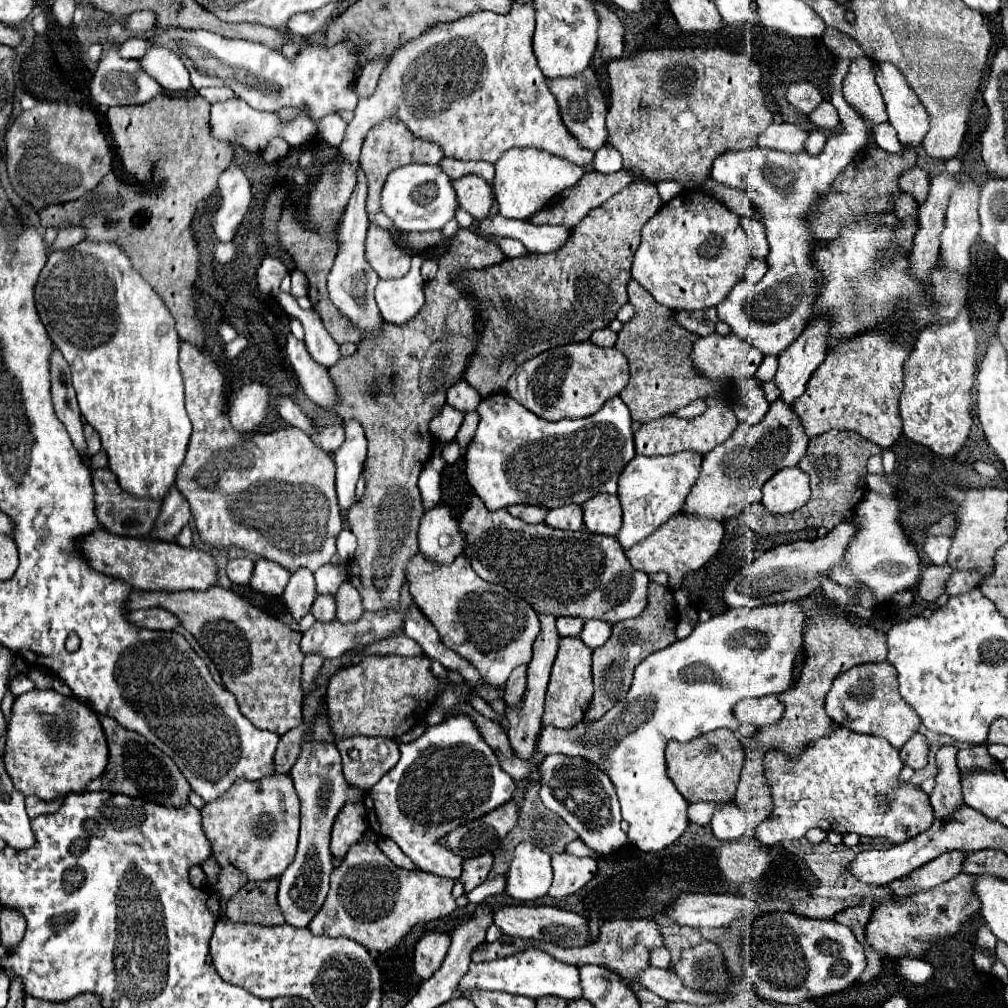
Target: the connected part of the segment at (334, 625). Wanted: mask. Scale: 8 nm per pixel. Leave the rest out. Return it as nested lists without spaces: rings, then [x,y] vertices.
[[[405,583],[401,587],[401,593],[399,593],[399,607],[397,609],[383,609],[383,611],[365,611],[361,615],[361,619],[353,621],[353,623],[339,623],[339,619],[333,619],[329,623],[315,623],[313,627],[309,627],[305,633],[303,633],[303,639],[301,639],[301,649],[303,653],[315,653],[323,659],[335,659],[339,655],[345,655],[349,651],[353,651],[355,647],[367,647],[369,643],[375,643],[375,641],[381,641],[381,639],[387,639],[399,631],[403,631],[405,627],[405,617],[409,613],[411,607],[417,607],[415,599],[411,597],[409,593],[409,585]]]

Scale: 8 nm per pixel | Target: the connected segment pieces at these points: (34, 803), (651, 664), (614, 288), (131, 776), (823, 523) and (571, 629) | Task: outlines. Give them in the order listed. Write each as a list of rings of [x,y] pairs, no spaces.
[[[33,795],[25,797],[27,813],[29,813],[31,819],[37,817],[37,815],[43,815],[43,813],[53,813],[53,811],[57,811],[59,805],[61,805],[61,801],[63,801],[63,797],[55,799],[55,803],[47,803],[47,801],[43,801],[43,799],[39,799],[39,797],[33,797]]]
[[[787,601],[783,605],[767,605],[755,609],[729,609],[723,615],[715,615],[709,621],[699,621],[687,639],[675,641],[671,647],[651,653],[635,667],[633,683],[627,697],[615,707],[611,707],[601,719],[585,721],[581,719],[571,729],[541,727],[537,737],[537,751],[547,755],[573,755],[583,757],[589,763],[603,769],[617,789],[621,801],[621,811],[625,821],[631,825],[627,831],[629,843],[641,851],[657,851],[671,845],[687,829],[687,799],[675,789],[667,775],[665,747],[669,741],[691,741],[709,733],[717,727],[727,727],[731,731],[739,729],[739,721],[733,715],[737,701],[747,697],[763,697],[771,693],[781,693],[789,689],[795,655],[803,653],[801,629],[803,629],[803,609],[799,601]]]
[[[635,181],[611,199],[607,199],[603,205],[591,209],[589,215],[573,229],[573,237],[569,239],[569,243],[563,245],[559,251],[545,255],[529,253],[525,257],[505,259],[503,263],[483,271],[463,273],[463,277],[459,279],[461,285],[467,285],[475,293],[483,311],[481,341],[471,357],[465,381],[473,385],[485,399],[491,393],[503,391],[515,369],[541,351],[567,343],[587,341],[595,329],[607,327],[615,319],[615,313],[621,309],[621,305],[627,303],[627,281],[631,279],[633,255],[641,243],[641,229],[647,219],[651,219],[659,211],[661,205],[663,201],[653,183]]]
[[[97,713],[99,723],[103,725],[107,743],[109,743],[109,765],[105,773],[91,781],[87,791],[113,791],[125,793],[127,797],[137,797],[143,801],[151,801],[163,807],[177,807],[183,809],[189,803],[191,785],[175,765],[175,761],[165,755],[159,747],[149,743],[143,735],[121,727],[113,717]]]
[[[827,431],[819,437],[813,437],[809,441],[807,453],[805,457],[799,461],[799,469],[803,469],[805,473],[809,473],[811,477],[811,491],[813,491],[813,499],[809,499],[809,503],[805,507],[801,507],[795,513],[789,515],[771,515],[767,513],[761,505],[753,505],[755,511],[751,509],[753,519],[747,519],[747,525],[759,533],[783,533],[783,531],[801,531],[801,529],[819,529],[819,527],[827,527],[829,531],[849,519],[855,513],[855,507],[859,501],[863,501],[863,497],[867,495],[869,487],[865,483],[867,477],[867,461],[869,457],[877,455],[881,449],[863,439],[859,433],[851,433],[851,431]]]
[[[557,617],[555,623],[557,623],[557,633],[561,637],[577,637],[585,621],[579,617]]]

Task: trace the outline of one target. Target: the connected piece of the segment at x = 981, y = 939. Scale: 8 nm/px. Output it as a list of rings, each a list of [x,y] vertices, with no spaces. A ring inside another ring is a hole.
[[[981,925],[981,927],[979,927],[975,945],[977,945],[977,947],[987,947],[987,949],[991,949],[991,953],[995,951],[995,935],[989,931],[987,925]]]

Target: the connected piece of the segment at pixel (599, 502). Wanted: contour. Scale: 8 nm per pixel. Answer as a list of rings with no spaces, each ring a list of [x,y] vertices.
[[[595,495],[595,499],[583,503],[583,521],[587,531],[615,537],[623,521],[623,509],[621,509],[619,497]]]

